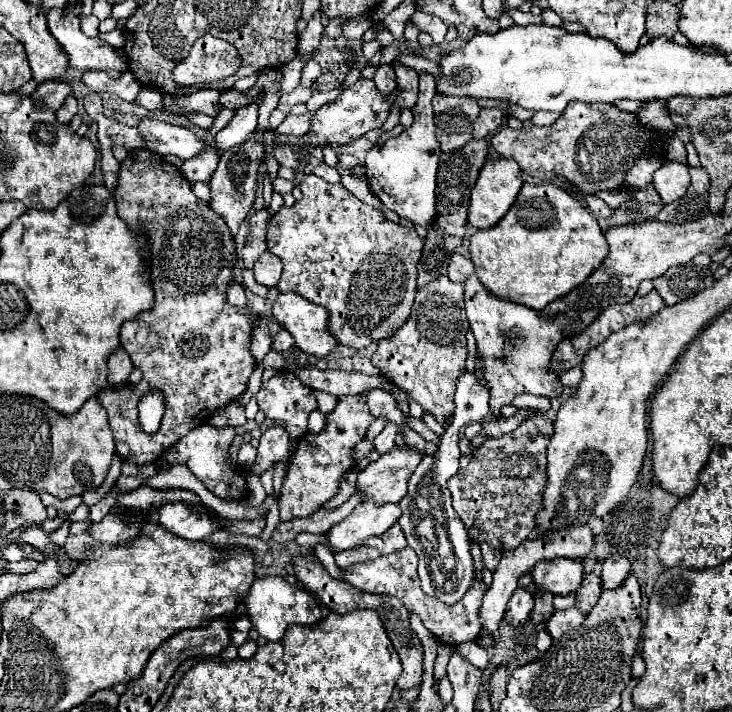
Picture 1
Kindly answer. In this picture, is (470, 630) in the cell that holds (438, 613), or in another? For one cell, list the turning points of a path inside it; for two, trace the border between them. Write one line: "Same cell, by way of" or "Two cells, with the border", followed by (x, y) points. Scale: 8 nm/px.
Same cell, by way of (469, 630)

